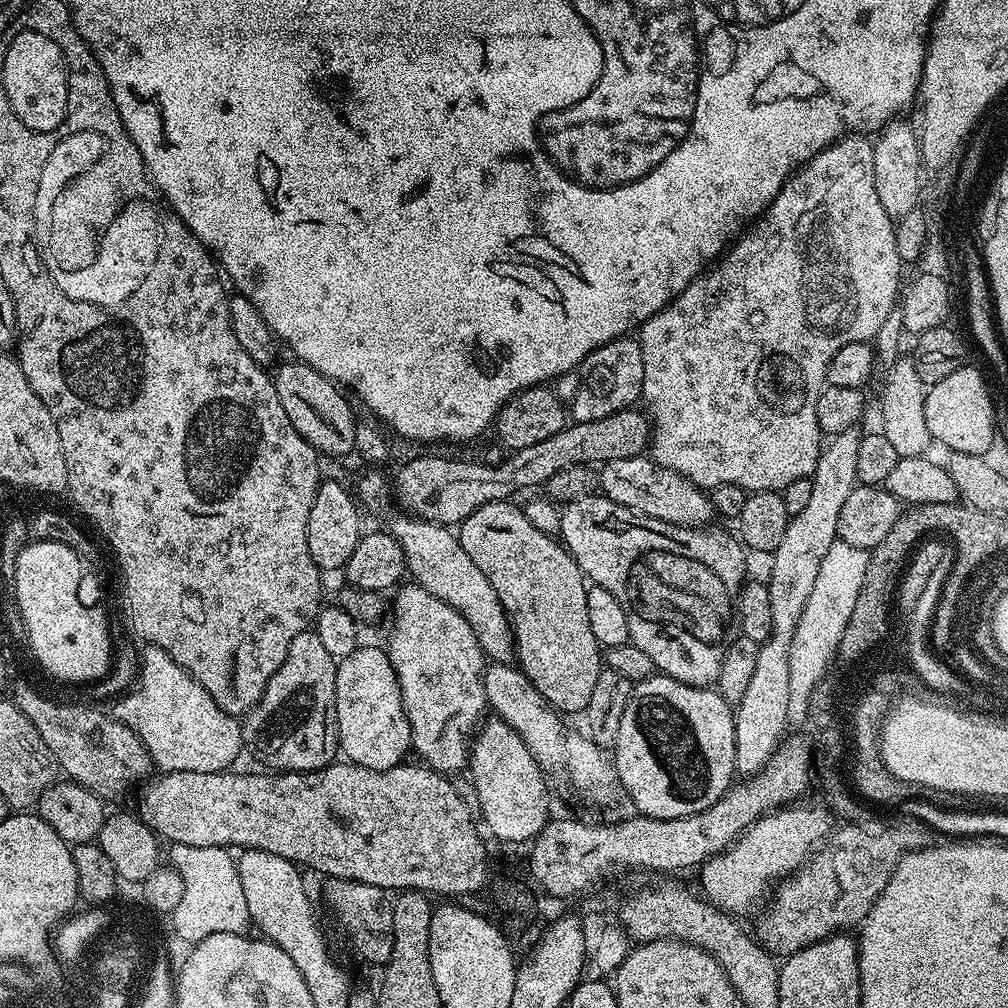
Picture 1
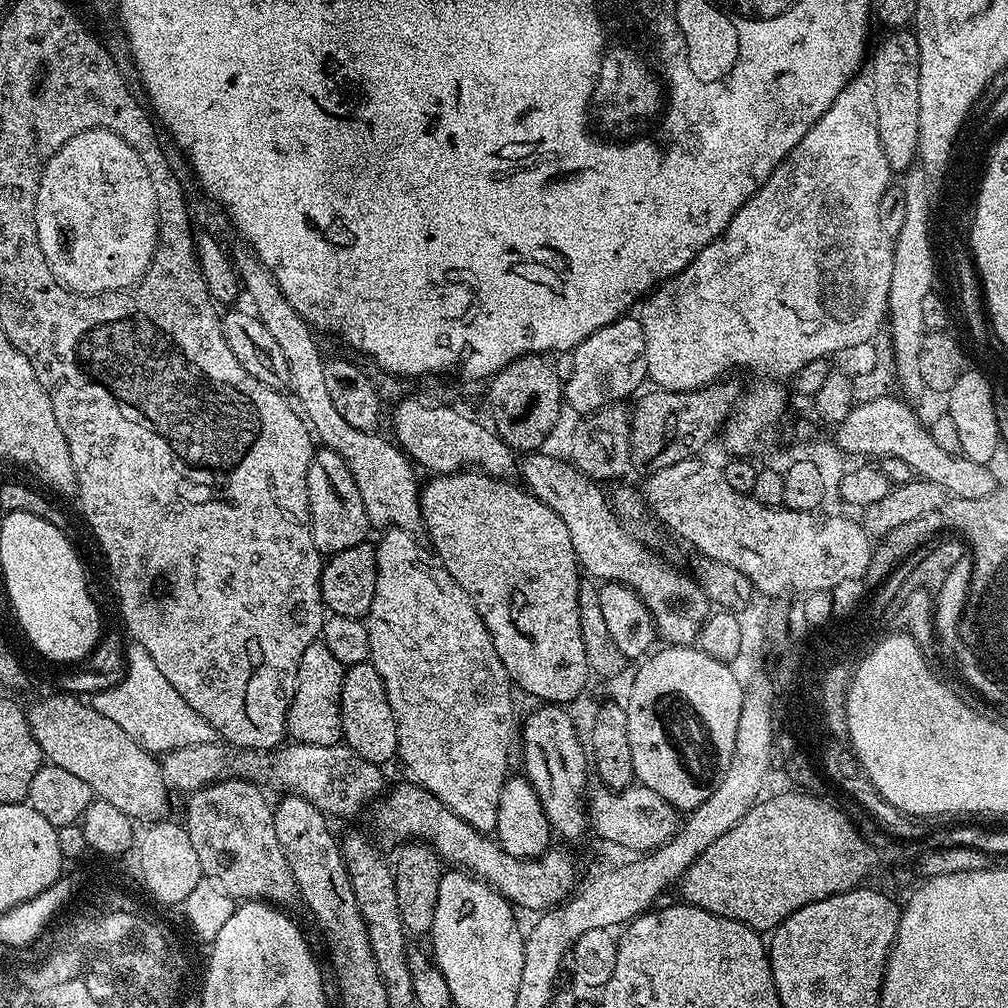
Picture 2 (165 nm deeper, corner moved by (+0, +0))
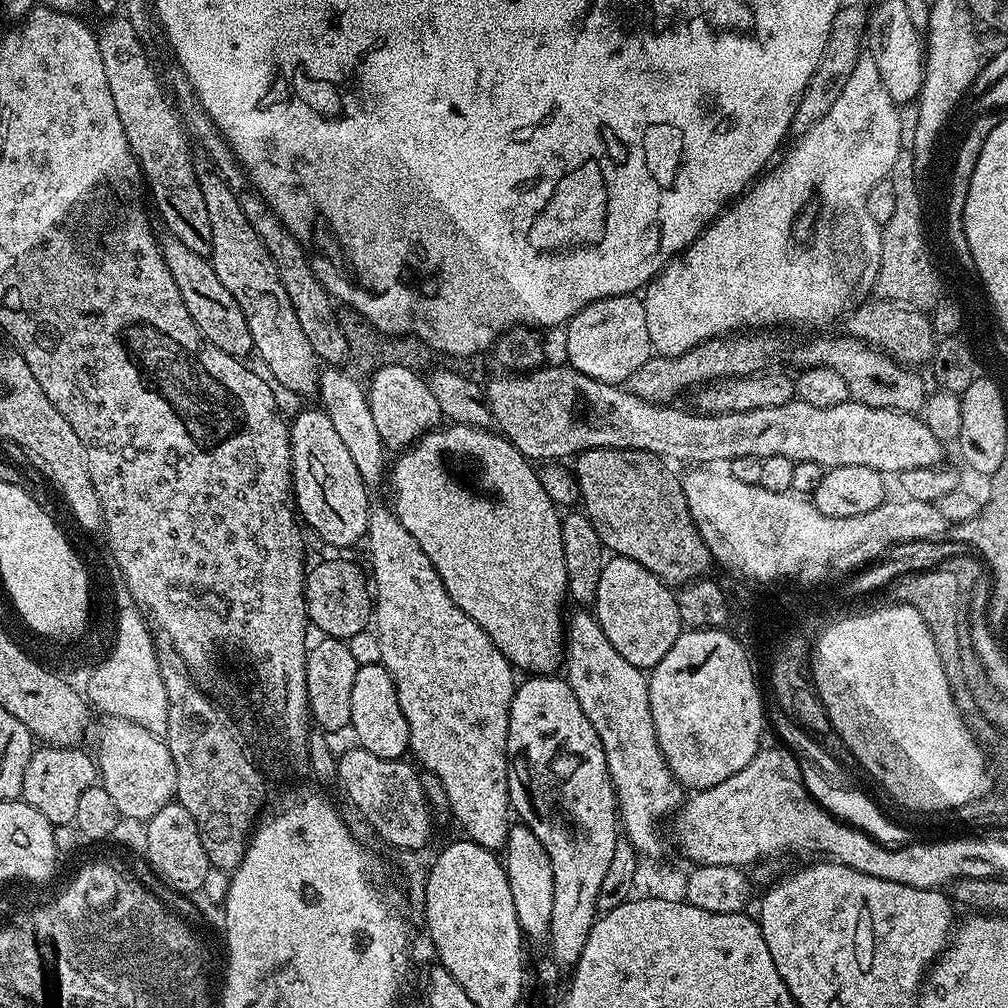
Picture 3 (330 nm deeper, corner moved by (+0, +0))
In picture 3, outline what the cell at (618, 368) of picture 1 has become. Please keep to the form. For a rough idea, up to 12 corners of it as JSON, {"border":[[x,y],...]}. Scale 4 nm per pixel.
{"border":[[639,295],[590,302],[567,363],[623,385],[654,353]]}

